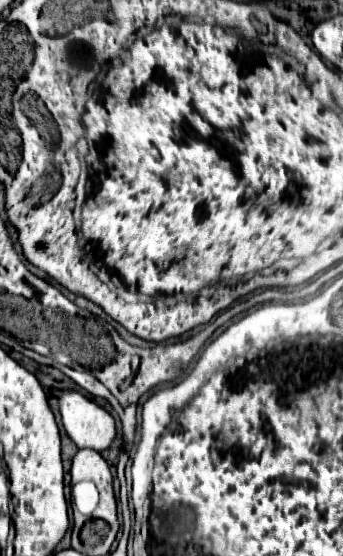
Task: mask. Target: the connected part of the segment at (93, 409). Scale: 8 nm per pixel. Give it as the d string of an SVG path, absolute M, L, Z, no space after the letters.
M68 390L60 396L58 406L64 430L78 448L102 452L112 444L116 434L114 418L96 402L88 400L80 392Z

